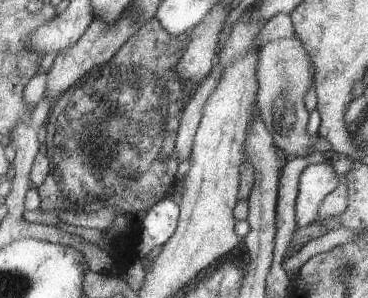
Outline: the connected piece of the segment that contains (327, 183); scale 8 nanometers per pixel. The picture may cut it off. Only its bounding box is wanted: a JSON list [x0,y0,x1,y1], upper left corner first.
[296,163,340,227]

